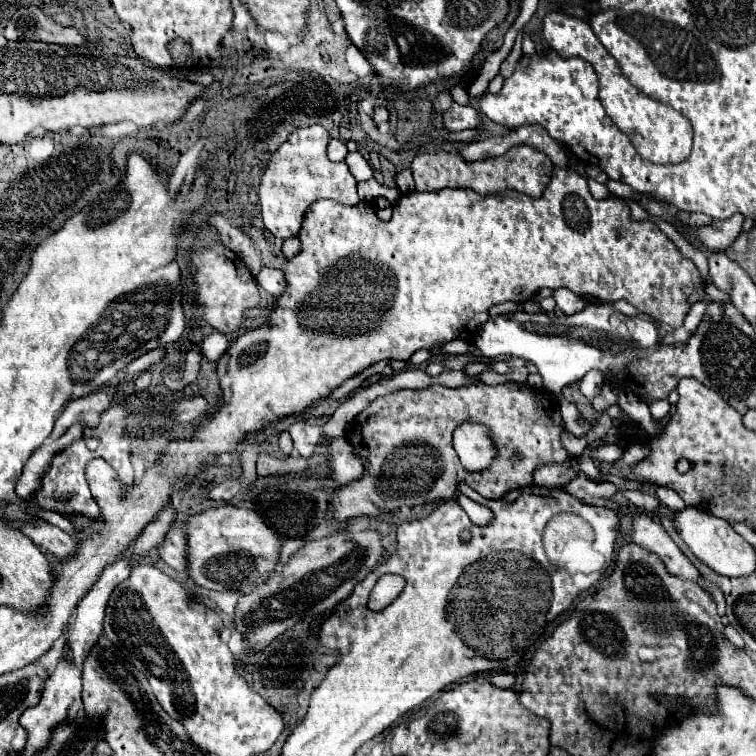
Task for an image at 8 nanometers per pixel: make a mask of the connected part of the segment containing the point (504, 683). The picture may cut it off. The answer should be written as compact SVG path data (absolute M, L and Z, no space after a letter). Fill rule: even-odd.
M497 673L497 675L491 675L489 681L491 681L493 687L509 689L509 687L515 683L515 675L511 675L511 673Z

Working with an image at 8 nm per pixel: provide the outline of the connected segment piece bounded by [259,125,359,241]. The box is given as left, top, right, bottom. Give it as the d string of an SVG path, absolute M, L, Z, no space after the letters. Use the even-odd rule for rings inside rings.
M311 125L289 135L289 139L271 155L269 167L259 185L259 204L265 227L281 241L297 237L305 211L319 199L335 199L341 205L359 203L357 181L349 173L349 167L327 159L329 139L327 129L321 125Z

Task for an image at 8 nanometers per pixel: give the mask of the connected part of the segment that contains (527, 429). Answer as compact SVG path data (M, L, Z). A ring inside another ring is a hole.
M517 383L493 387L463 385L455 389L445 385L399 389L371 401L361 417L365 417L359 423L361 445L367 451L361 455L365 473L361 479L335 489L329 499L333 505L337 503L337 497L349 497L367 499L381 511L395 511L403 505L415 507L447 501L455 495L461 481L467 481L487 499L501 499L507 491L531 485L533 473L541 465L569 459L569 453L561 443L563 425L557 397L545 389L521 389ZM465 419L485 423L497 445L498 455L483 473L467 473L451 445L453 429ZM513 455L519 457L519 463L511 463Z

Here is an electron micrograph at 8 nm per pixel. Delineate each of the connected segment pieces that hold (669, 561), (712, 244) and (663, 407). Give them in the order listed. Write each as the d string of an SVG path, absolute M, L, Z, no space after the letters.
M649 513L633 515L633 541L649 549L651 553L657 553L661 561L667 565L667 569L679 579L691 581L699 579L699 571L695 569L695 565L681 553L681 549L667 535L665 527L653 515Z
M735 213L731 219L713 221L707 227L697 229L697 241L707 247L707 251L725 251L739 237L743 227L743 215Z
M661 399L661 401L655 401L655 403L649 403L649 409L651 409L651 415L653 415L653 417L663 419L663 417L669 413L671 405L669 405L667 399Z

